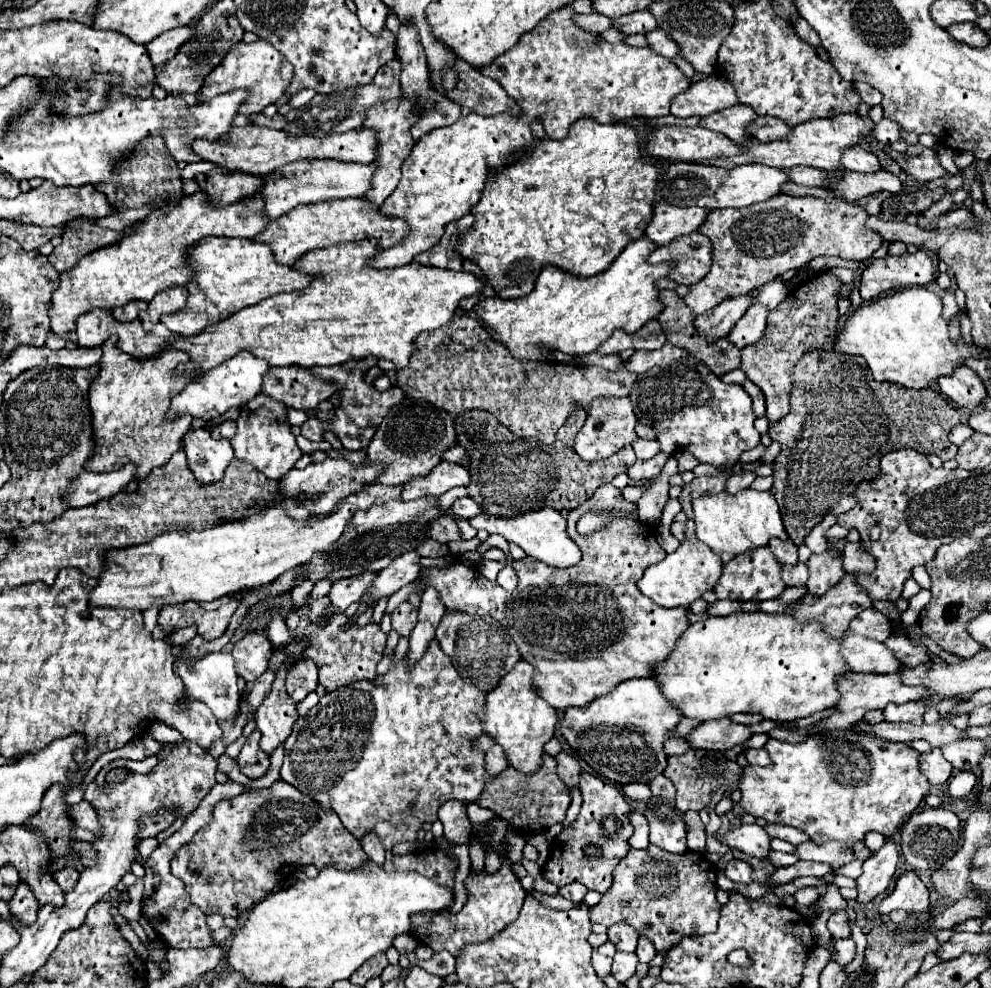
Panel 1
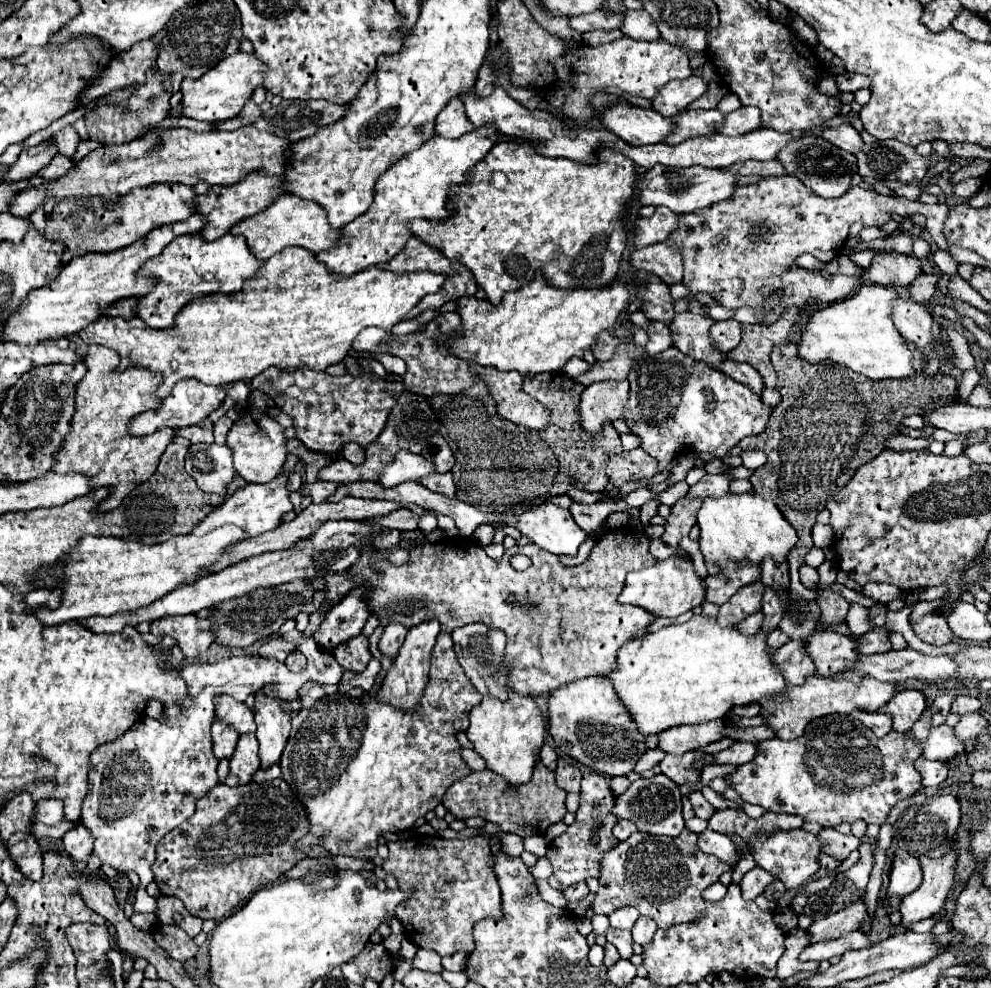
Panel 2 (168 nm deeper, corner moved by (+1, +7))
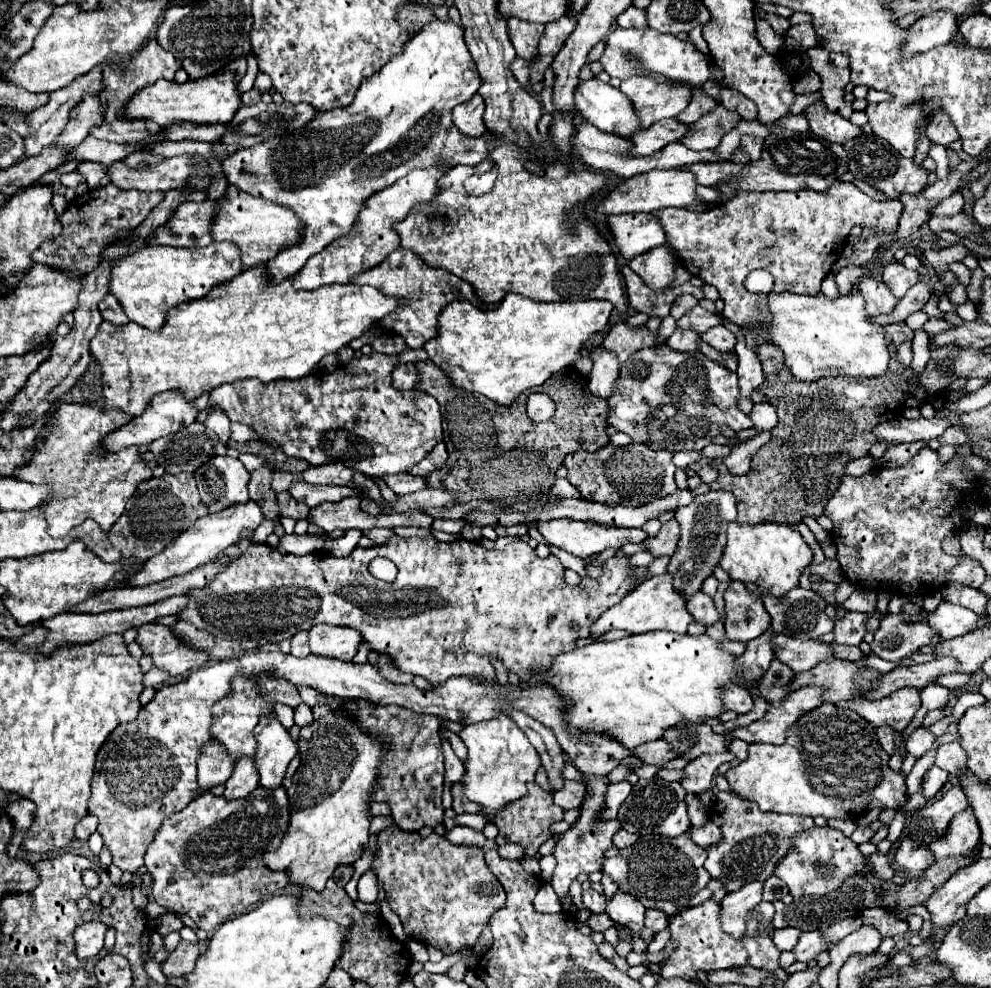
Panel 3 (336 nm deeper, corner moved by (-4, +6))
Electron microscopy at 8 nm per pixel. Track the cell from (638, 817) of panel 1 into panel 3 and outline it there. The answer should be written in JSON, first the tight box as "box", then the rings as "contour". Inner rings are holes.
{"box":[613,828,637,848],"contour":[[[619,828],[617,830],[617,834],[613,836],[613,844],[617,846],[617,848],[627,848],[627,846],[631,846],[631,844],[635,844],[637,842],[637,834],[629,834],[627,830],[623,830],[623,828]]]}

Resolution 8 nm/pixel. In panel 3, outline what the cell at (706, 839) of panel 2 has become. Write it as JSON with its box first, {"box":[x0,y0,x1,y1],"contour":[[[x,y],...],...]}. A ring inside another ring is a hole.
{"box":[689,822,721,846],"contour":[[[707,822],[705,826],[697,828],[697,826],[691,826],[689,828],[689,834],[691,834],[691,840],[699,846],[709,846],[709,844],[717,844],[721,840],[721,832],[719,832],[719,826],[715,826],[713,822]]]}

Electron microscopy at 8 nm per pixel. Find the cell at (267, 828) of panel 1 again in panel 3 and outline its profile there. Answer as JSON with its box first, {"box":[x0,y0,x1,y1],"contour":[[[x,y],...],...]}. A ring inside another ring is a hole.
{"box":[145,786,289,932],"contour":[[[259,786],[255,792],[251,792],[249,798],[231,802],[217,798],[211,792],[197,796],[185,810],[167,816],[151,848],[147,848],[145,868],[153,878],[151,892],[155,902],[169,912],[187,914],[197,924],[197,928],[213,932],[225,920],[245,914],[249,906],[263,902],[271,894],[283,890],[289,882],[287,874],[269,870],[263,864],[263,854],[279,846],[279,840],[287,828],[287,818],[289,800],[283,786],[277,790],[265,790]]]}

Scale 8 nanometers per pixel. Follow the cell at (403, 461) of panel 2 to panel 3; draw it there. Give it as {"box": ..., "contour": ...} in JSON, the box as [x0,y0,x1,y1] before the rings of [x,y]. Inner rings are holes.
{"box":[209,348,443,476],"contour":[[[407,348],[397,356],[387,356],[373,352],[371,356],[353,358],[341,364],[335,372],[317,372],[299,380],[277,380],[261,382],[257,378],[239,380],[235,384],[223,384],[209,394],[209,408],[221,408],[227,412],[231,422],[241,422],[259,432],[259,442],[283,450],[287,456],[303,458],[311,466],[321,464],[347,464],[369,476],[407,472],[419,460],[423,460],[435,444],[443,440],[440,406],[433,396],[425,392],[399,392],[391,386],[391,372],[399,364],[409,364],[417,360],[429,360],[423,348]]]}

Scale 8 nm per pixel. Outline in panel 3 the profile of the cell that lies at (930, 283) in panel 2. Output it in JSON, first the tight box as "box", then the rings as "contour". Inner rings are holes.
{"box":[871,282,931,326],"contour":[[[917,282],[913,288],[909,288],[909,292],[897,302],[897,306],[895,306],[889,314],[885,314],[885,316],[875,316],[875,318],[871,318],[871,322],[873,322],[873,324],[879,324],[879,326],[881,326],[881,324],[887,326],[887,324],[903,322],[909,314],[921,310],[921,308],[927,304],[929,298],[931,298],[929,286],[927,286],[925,282]]]}

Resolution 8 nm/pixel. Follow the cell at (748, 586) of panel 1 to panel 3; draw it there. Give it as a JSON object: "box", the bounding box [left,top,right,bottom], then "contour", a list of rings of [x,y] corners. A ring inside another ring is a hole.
{"box":[687,592,719,626],"contour":[[[697,592],[695,596],[689,598],[687,610],[691,612],[693,620],[697,624],[703,624],[703,626],[711,626],[711,624],[715,624],[719,620],[719,614],[715,610],[713,600],[707,594],[703,594],[703,592]]]}

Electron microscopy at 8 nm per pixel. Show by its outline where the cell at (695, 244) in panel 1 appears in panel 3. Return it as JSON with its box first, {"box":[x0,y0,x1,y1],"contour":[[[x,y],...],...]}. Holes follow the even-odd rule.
{"box":[629,246,675,290],"contour":[[[659,246],[659,248],[653,248],[649,252],[635,256],[629,262],[629,268],[635,274],[639,274],[641,280],[653,290],[667,288],[675,278],[673,254],[665,246]]]}

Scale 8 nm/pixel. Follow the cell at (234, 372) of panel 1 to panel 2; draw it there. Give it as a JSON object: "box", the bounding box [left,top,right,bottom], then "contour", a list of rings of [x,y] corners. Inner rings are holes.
{"box":[130,379,232,435],"contour":[[[186,379],[172,389],[172,393],[162,401],[160,409],[152,409],[142,415],[136,415],[130,423],[130,431],[132,431],[132,435],[146,435],[146,433],[156,431],[160,427],[180,429],[180,427],[196,425],[202,419],[206,419],[218,405],[222,405],[222,401],[230,389],[232,387],[210,387],[210,385],[200,385],[198,379]]]}

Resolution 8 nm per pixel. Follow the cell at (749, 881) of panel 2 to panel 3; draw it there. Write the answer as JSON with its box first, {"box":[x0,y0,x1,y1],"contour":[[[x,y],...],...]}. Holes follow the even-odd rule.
{"box":[719,882,761,938],"contour":[[[761,882],[745,884],[739,892],[727,894],[719,906],[721,906],[721,928],[733,938],[745,936],[745,918],[751,910],[757,908],[761,902]]]}

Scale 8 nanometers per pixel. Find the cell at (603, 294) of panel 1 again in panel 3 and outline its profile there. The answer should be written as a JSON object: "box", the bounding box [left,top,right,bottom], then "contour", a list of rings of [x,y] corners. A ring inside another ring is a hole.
{"box":[423,292,611,406],"contour":[[[513,292],[503,298],[499,308],[487,312],[467,300],[453,300],[443,308],[438,318],[437,336],[429,340],[423,348],[429,354],[431,362],[435,362],[435,366],[445,372],[453,388],[479,392],[501,406],[511,406],[521,392],[533,386],[541,386],[555,372],[559,372],[565,366],[571,366],[581,356],[579,350],[587,342],[587,338],[591,338],[607,326],[611,310],[611,302],[533,302]]]}

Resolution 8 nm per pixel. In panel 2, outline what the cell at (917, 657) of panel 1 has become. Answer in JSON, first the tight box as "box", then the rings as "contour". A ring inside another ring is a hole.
{"box":[858,627,892,653],"contour":[[[876,627],[874,631],[862,635],[858,639],[858,647],[862,647],[862,653],[886,653],[892,649],[892,643],[888,639],[888,629],[886,627]]]}

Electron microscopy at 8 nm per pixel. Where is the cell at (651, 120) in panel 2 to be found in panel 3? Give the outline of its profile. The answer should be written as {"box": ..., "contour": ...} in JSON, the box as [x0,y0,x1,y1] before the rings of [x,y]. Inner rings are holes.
{"box":[575,78,639,136],"contour":[[[597,78],[585,80],[575,88],[575,108],[593,126],[617,136],[631,136],[639,130],[633,104],[625,100],[619,88]]]}

